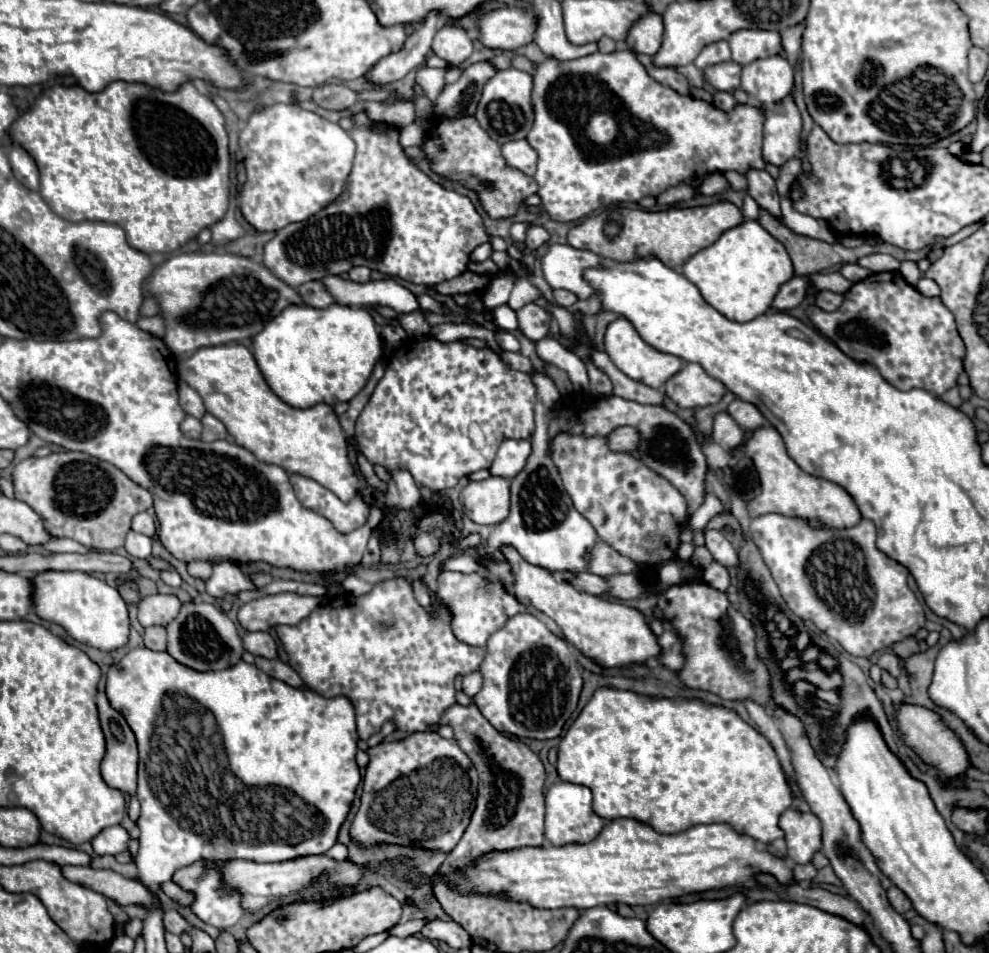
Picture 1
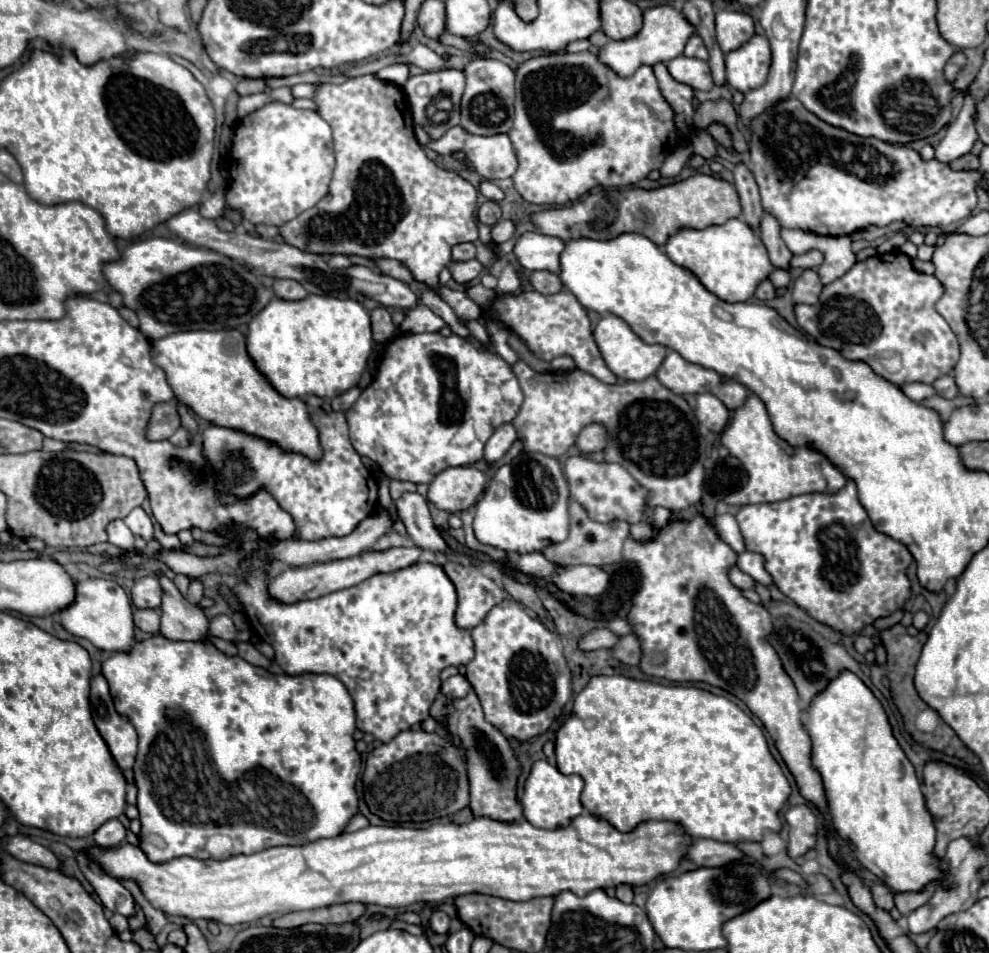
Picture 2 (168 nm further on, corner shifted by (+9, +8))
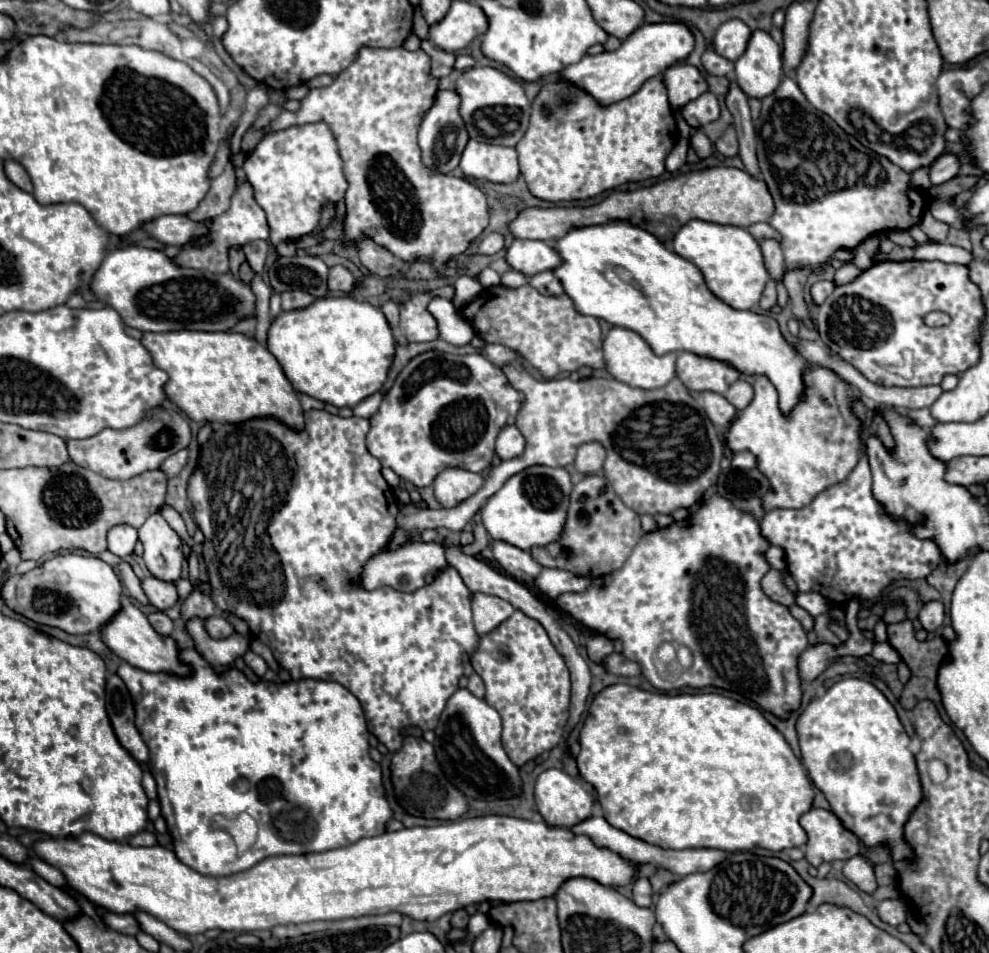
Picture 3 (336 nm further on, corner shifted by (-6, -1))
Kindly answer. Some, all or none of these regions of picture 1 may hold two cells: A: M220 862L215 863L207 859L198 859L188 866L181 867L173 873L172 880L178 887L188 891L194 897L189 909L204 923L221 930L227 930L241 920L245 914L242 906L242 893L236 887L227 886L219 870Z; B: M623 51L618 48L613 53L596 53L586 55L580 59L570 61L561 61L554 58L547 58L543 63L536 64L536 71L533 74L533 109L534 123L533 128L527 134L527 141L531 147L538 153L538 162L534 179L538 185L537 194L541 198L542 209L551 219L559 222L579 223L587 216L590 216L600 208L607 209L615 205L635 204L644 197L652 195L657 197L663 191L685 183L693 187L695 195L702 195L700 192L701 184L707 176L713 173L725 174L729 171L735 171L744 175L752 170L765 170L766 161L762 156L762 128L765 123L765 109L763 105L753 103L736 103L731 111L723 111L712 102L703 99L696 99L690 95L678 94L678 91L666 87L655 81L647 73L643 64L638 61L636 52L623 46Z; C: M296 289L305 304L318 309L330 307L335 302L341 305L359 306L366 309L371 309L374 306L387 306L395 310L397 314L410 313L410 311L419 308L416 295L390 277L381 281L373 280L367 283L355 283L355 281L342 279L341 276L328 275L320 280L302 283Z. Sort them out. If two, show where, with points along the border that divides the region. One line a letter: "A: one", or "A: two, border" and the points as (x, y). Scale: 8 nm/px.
A: one
B: one
C: two, border (320, 280), (327, 291), (335, 301)

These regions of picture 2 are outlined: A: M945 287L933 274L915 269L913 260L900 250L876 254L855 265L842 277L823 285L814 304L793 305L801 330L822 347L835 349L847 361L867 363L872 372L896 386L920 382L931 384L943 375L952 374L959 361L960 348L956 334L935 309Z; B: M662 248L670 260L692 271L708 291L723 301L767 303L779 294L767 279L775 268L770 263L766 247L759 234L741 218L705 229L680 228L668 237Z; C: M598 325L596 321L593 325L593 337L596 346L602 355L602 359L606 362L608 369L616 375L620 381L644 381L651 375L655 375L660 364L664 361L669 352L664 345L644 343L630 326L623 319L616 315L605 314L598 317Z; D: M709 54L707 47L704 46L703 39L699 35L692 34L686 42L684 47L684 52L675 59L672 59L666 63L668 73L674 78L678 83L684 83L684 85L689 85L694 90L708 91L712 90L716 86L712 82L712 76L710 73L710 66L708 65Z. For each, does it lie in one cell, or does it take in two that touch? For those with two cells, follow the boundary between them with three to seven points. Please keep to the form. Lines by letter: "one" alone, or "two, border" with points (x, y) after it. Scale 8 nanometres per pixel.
A: one
B: two, border (766, 278), (755, 287), (753, 291), (754, 300)
C: one
D: two, border (682, 54), (695, 57), (707, 61)

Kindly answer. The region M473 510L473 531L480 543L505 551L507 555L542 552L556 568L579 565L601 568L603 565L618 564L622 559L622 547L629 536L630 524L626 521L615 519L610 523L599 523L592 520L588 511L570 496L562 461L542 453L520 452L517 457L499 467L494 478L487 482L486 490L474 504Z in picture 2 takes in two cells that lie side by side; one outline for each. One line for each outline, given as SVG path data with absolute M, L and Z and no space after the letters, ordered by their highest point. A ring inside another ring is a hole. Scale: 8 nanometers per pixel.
M520 452L517 457L514 457L514 459L512 459L510 462L502 465L502 467L499 467L499 469L495 472L494 478L487 482L487 487L482 494L482 498L478 500L476 504L474 504L474 534L480 543L484 543L484 545L491 545L492 547L495 547L495 549L505 551L507 555L541 552L544 550L544 547L548 547L548 545L552 545L553 543L563 542L564 539L567 539L570 523L570 514L568 511L569 500L569 483L567 483L567 478L565 478L565 474L563 473L562 461L560 459L547 457L547 455L542 455L542 453Z
M570 496L568 511L570 514L569 532L563 542L553 543L544 547L542 555L552 560L556 568L559 566L591 565L603 567L621 562L622 547L629 536L629 523L621 519L612 520L610 523L599 523L591 518L588 511Z

